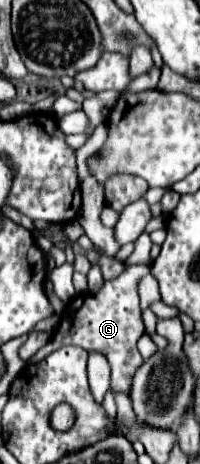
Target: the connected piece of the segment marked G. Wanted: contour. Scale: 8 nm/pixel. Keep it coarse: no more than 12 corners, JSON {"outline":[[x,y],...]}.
{"outline":[[146,264],[64,306],[50,342],[104,352],[112,392],[130,392],[142,364],[138,280]]}

